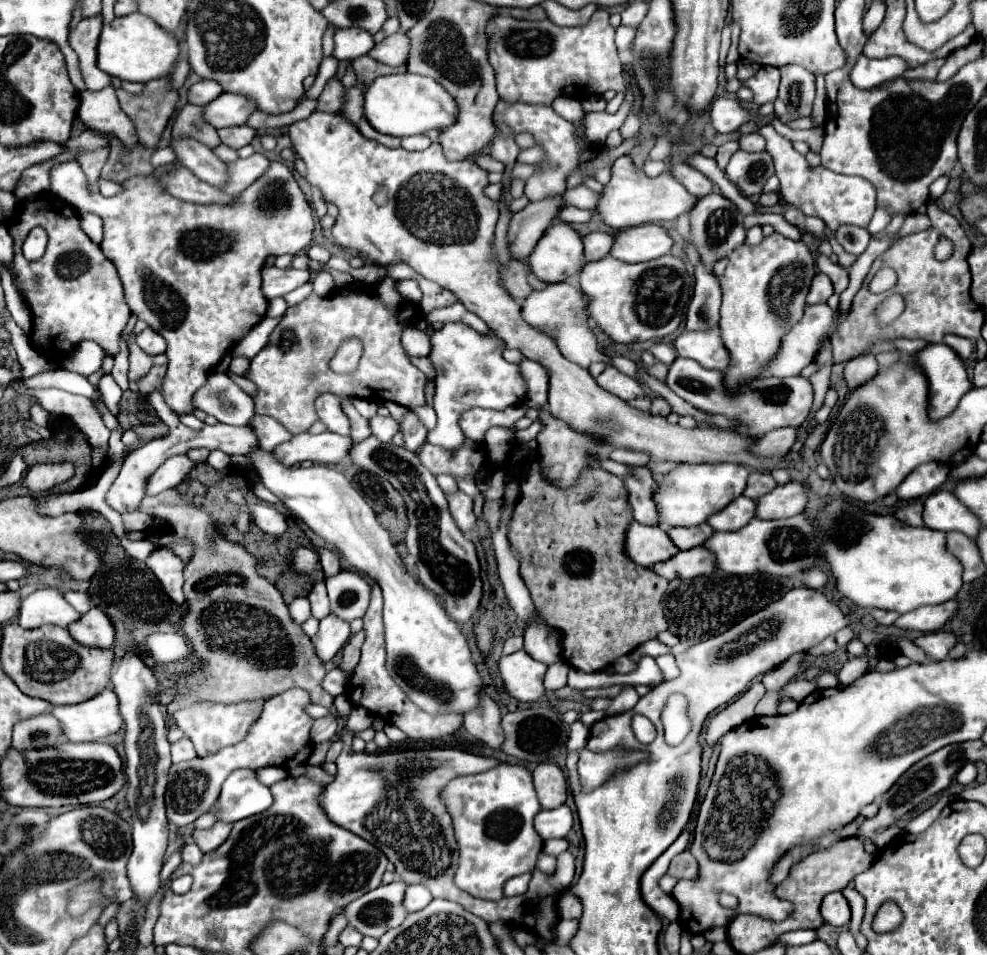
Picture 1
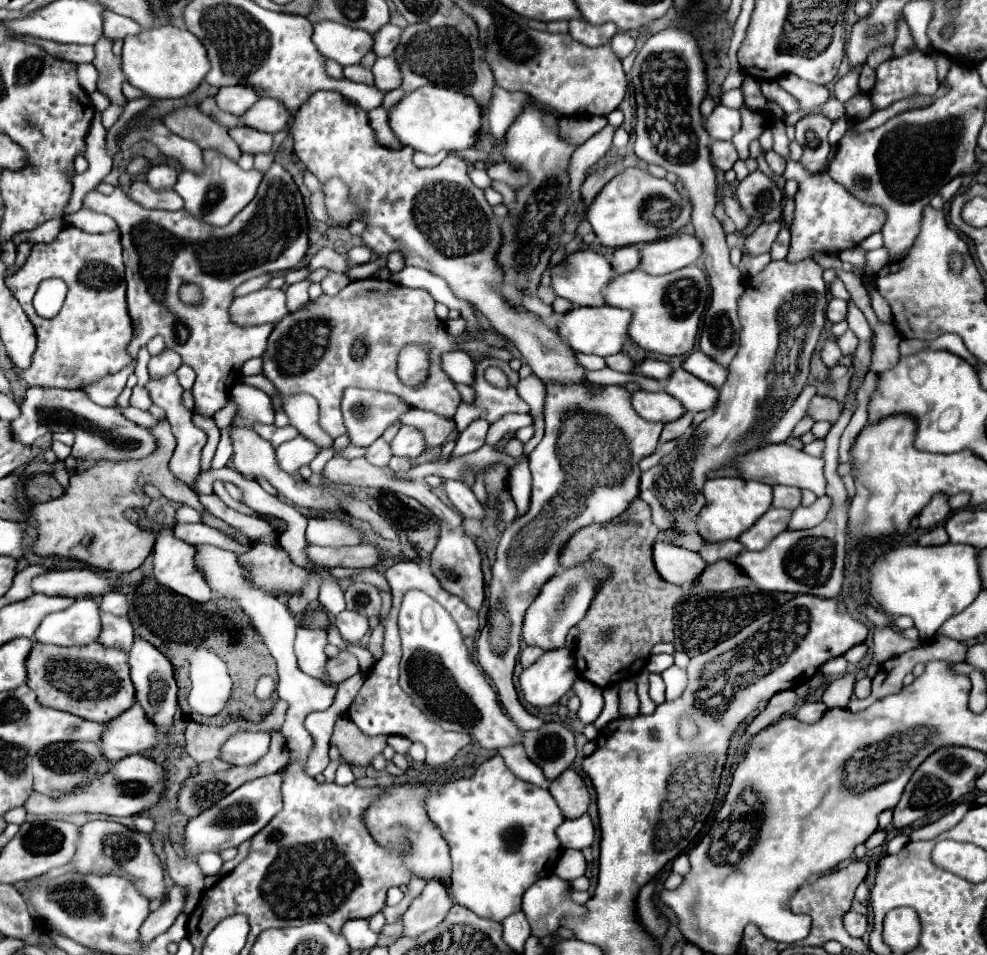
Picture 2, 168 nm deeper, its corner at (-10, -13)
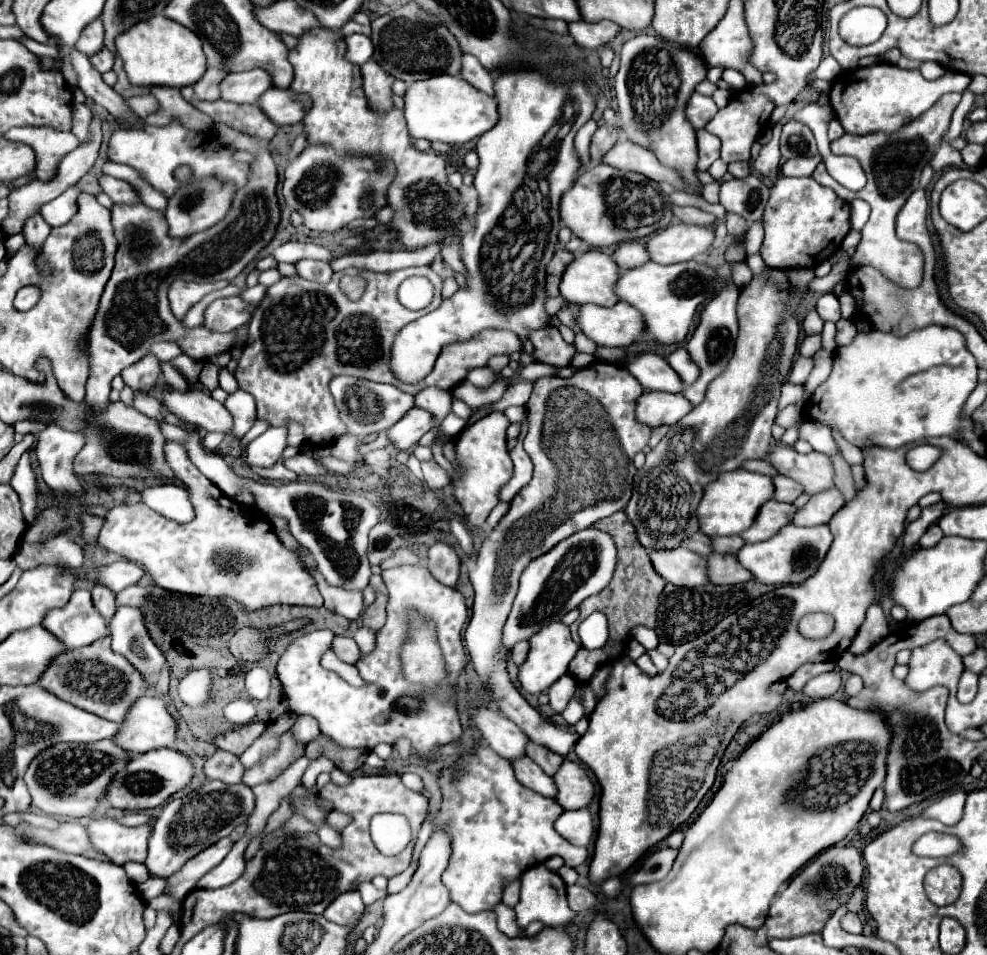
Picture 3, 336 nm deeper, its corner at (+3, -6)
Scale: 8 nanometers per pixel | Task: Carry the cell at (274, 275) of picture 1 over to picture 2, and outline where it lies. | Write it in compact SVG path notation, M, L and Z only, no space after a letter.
M260 289L246 297L238 297L230 305L230 319L238 327L276 323L288 313L286 293L282 289Z

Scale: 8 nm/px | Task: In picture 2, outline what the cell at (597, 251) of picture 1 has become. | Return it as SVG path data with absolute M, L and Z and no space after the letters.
M624 247L624 249L616 249L612 255L612 267L616 271L616 275L634 271L640 265L640 251L636 247Z

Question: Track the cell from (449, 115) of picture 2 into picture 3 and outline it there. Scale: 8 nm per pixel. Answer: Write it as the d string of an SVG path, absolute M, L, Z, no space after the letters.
M435 76L429 80L413 82L405 92L403 114L407 120L407 130L413 140L425 138L429 142L445 142L445 144L465 144L473 138L479 138L491 126L495 126L497 100L479 92L477 88L463 82L459 76Z

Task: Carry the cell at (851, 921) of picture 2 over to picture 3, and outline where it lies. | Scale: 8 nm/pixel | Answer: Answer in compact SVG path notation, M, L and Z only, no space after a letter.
M847 912L847 914L841 918L841 928L843 928L845 932L851 932L851 934L861 934L863 924L861 924L861 920L859 920L857 914Z

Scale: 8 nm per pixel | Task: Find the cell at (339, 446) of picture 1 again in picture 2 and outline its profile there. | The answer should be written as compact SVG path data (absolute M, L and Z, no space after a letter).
M298 435L276 447L276 461L282 471L296 475L302 465L308 465L318 453L318 445L314 445L304 435Z

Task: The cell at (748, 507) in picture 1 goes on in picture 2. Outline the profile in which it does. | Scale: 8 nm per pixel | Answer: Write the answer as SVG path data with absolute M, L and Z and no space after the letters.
M770 509L768 513L764 513L764 517L760 521L756 521L756 525L752 529L748 529L748 533L740 535L740 543L748 549L748 551L762 551L770 545L772 537L776 537L778 533L788 529L788 521L792 517L790 509Z

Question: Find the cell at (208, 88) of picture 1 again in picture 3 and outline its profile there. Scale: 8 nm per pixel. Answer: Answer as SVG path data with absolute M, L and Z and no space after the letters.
M255 68L249 72L227 74L221 82L221 100L239 102L239 104L255 104L259 94L271 88L271 78L265 70Z

